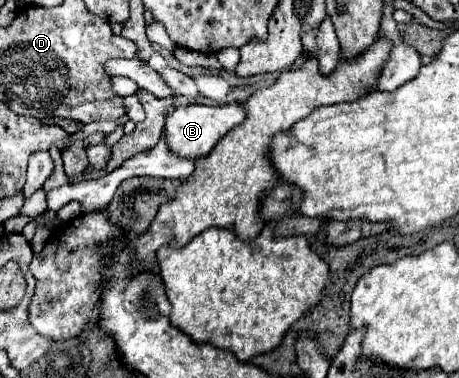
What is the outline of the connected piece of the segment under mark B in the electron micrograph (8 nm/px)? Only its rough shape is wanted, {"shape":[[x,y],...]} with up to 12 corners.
{"shape":[[240,102],[174,108],[168,148],[186,158],[210,154],[242,124]]}

